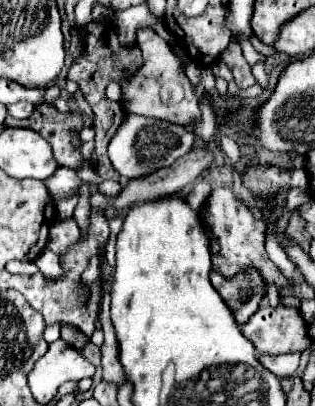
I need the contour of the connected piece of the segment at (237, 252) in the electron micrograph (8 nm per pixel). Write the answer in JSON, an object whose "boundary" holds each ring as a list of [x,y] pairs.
{"boundary":[[[229,187],[215,189],[211,197],[207,199],[205,207],[201,209],[203,221],[213,229],[213,235],[219,239],[221,251],[219,255],[213,255],[213,267],[223,275],[235,275],[239,269],[251,265],[257,267],[267,283],[283,285],[283,275],[275,267],[273,261],[269,261],[265,253],[265,223],[263,219],[255,219],[255,215],[233,195]]]}

